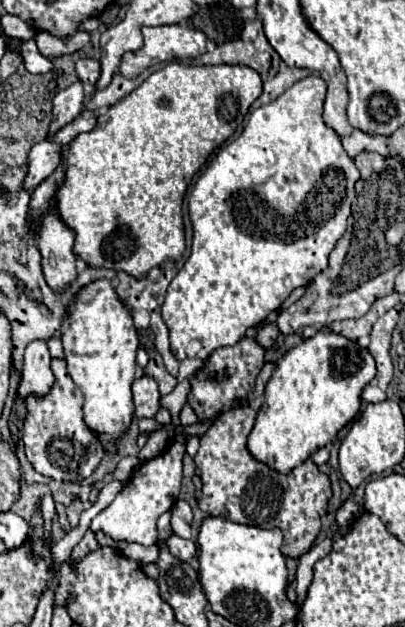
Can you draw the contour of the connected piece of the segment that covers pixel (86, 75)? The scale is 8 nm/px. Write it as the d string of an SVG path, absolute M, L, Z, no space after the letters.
M79 59L77 65L75 65L75 71L77 71L79 81L81 83L89 83L89 85L97 83L99 73L101 73L99 61L95 61L95 59Z

